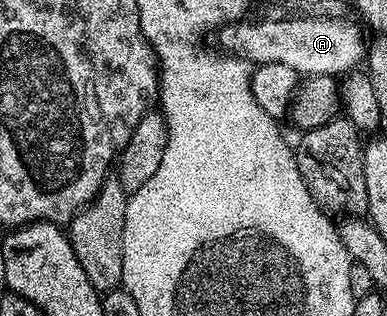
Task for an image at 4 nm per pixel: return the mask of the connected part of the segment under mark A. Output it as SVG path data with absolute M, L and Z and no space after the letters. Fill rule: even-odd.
M260 18L260 23L239 21L222 28L223 43L228 52L238 53L252 64L280 63L289 65L300 77L331 75L342 77L364 62L369 46L363 40L364 28L350 18L333 20L271 20Z

